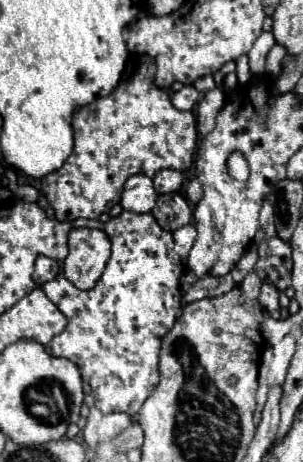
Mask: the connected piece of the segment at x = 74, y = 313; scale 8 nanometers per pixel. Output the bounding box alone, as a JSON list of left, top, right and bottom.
[40,211,196,417]

